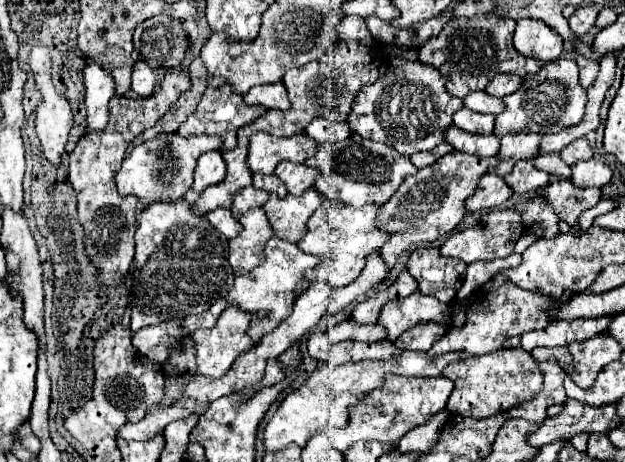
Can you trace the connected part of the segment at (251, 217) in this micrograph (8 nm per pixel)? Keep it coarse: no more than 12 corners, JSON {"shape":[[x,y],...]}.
{"shape":[[262,208],[248,210],[230,240],[230,266],[242,276],[262,264],[274,230]]}

